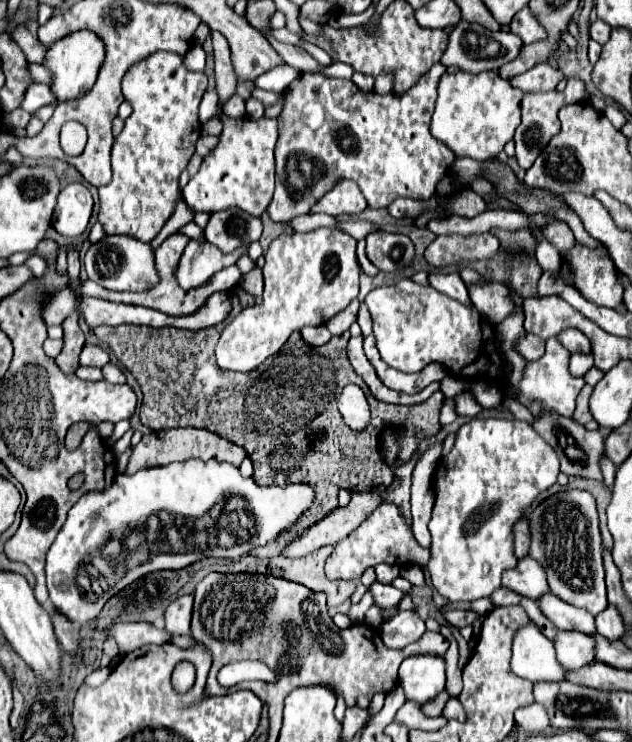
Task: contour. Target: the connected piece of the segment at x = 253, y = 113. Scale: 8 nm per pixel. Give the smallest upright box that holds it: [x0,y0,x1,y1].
[246,97,265,120]

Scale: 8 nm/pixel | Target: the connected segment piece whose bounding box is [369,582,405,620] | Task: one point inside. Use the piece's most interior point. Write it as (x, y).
(387, 598)

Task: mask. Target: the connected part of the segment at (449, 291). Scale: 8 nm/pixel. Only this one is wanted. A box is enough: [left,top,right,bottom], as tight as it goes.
[429,272,471,306]

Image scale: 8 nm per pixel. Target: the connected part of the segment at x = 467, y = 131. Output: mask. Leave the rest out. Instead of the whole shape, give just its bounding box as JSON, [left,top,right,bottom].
[431,72,523,158]

